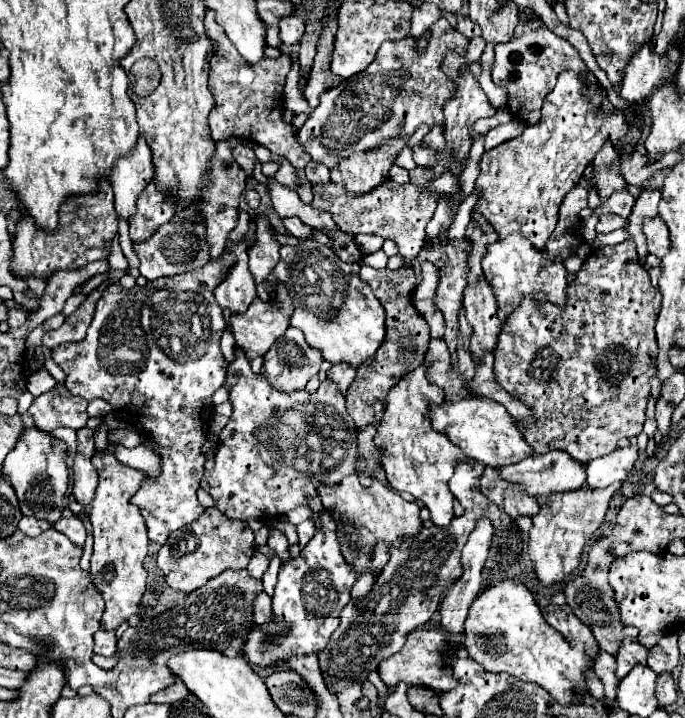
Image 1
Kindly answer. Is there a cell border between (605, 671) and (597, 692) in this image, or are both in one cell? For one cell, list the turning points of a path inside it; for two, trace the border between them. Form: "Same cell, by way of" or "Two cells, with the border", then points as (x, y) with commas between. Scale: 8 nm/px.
Two cells, with the border (592, 669), (593, 672), (597, 674), (597, 677), (603, 683), (605, 690), (605, 698), (603, 702)

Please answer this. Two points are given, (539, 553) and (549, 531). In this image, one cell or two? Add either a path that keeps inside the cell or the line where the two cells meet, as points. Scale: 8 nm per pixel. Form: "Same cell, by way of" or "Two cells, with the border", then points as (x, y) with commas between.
Same cell, by way of (544, 542)

